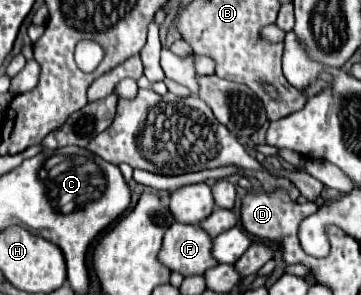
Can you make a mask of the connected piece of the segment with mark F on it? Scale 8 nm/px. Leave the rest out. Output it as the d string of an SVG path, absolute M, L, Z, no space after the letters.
M172 223L158 251L158 261L184 277L202 275L206 269L218 265L210 255L210 247L212 237L202 227Z

